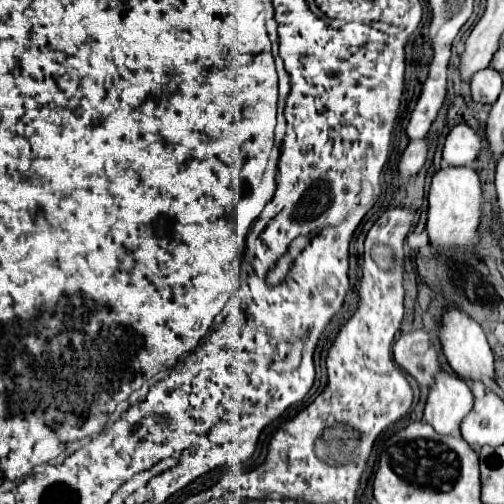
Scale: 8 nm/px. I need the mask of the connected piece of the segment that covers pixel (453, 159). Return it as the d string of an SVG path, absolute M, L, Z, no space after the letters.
M458 124L450 130L443 146L441 167L472 164L484 148L484 136L468 124Z

